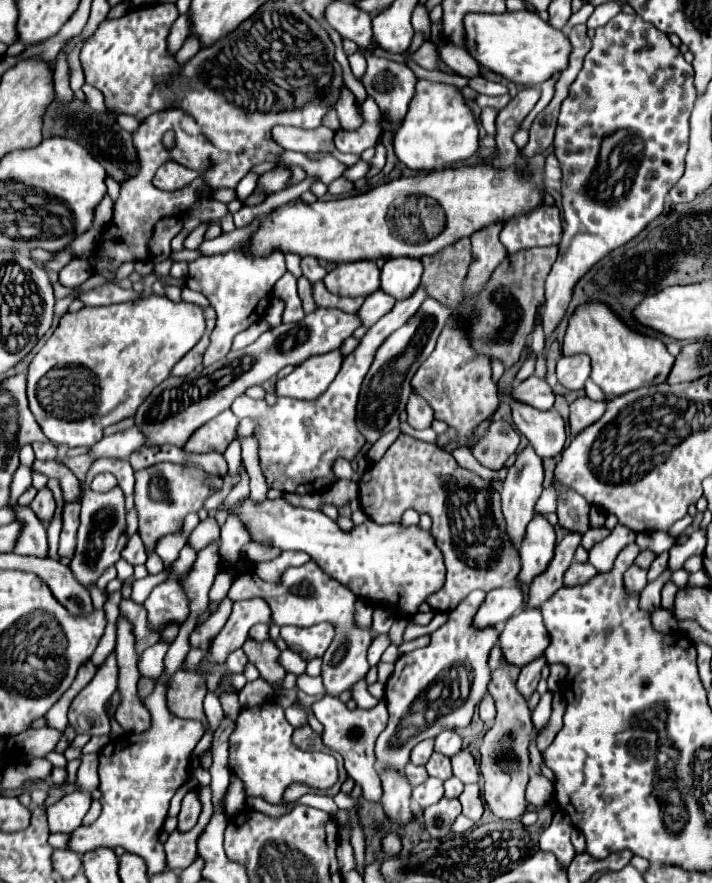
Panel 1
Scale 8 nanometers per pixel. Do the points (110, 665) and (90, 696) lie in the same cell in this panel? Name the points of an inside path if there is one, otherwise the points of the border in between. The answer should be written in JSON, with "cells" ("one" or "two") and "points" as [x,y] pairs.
{"cells":"one","points":[[107,682]]}

